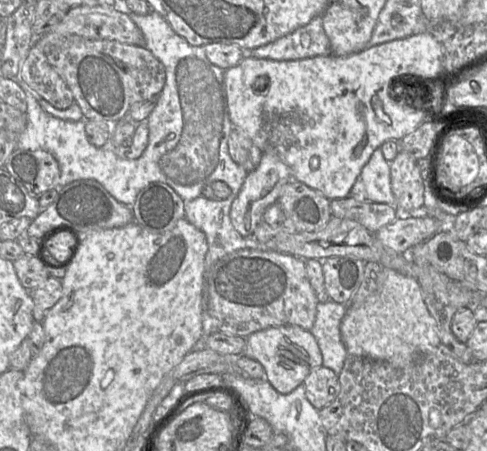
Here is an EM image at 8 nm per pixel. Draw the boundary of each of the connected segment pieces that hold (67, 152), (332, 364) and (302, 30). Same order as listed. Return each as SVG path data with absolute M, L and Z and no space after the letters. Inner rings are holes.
M117 1L117 7L128 13L143 34L144 47L164 65L166 71L164 87L147 119L148 145L142 155L137 159L126 159L116 153L110 142L104 147L94 146L86 136L84 119L67 121L47 113L20 75L12 80L25 92L27 123L19 136L17 148L44 150L52 154L60 167L59 188L76 180L96 180L117 201L129 207L147 185L160 182L171 186L184 200L185 218L206 236L206 271L219 259L237 250L270 250L254 235L241 236L230 219L231 205L248 172L231 158L228 151L228 138L234 127L226 101L225 70L207 59L203 46L192 46L175 33L159 13L153 10L145 15L133 13L126 9L124 1ZM214 181L223 181L229 186L229 197L211 200L202 196L202 190Z
M332 300L317 304L314 325L310 330L323 356L323 366L340 375L348 355L341 338L340 325L348 306Z
M319 15L293 32L247 53L259 59L287 61L330 55L331 47Z

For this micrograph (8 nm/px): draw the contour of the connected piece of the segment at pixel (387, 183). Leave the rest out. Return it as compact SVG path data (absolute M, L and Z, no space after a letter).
M380 147L374 150L362 168L349 197L359 202L397 206L391 188L390 162L384 158Z

